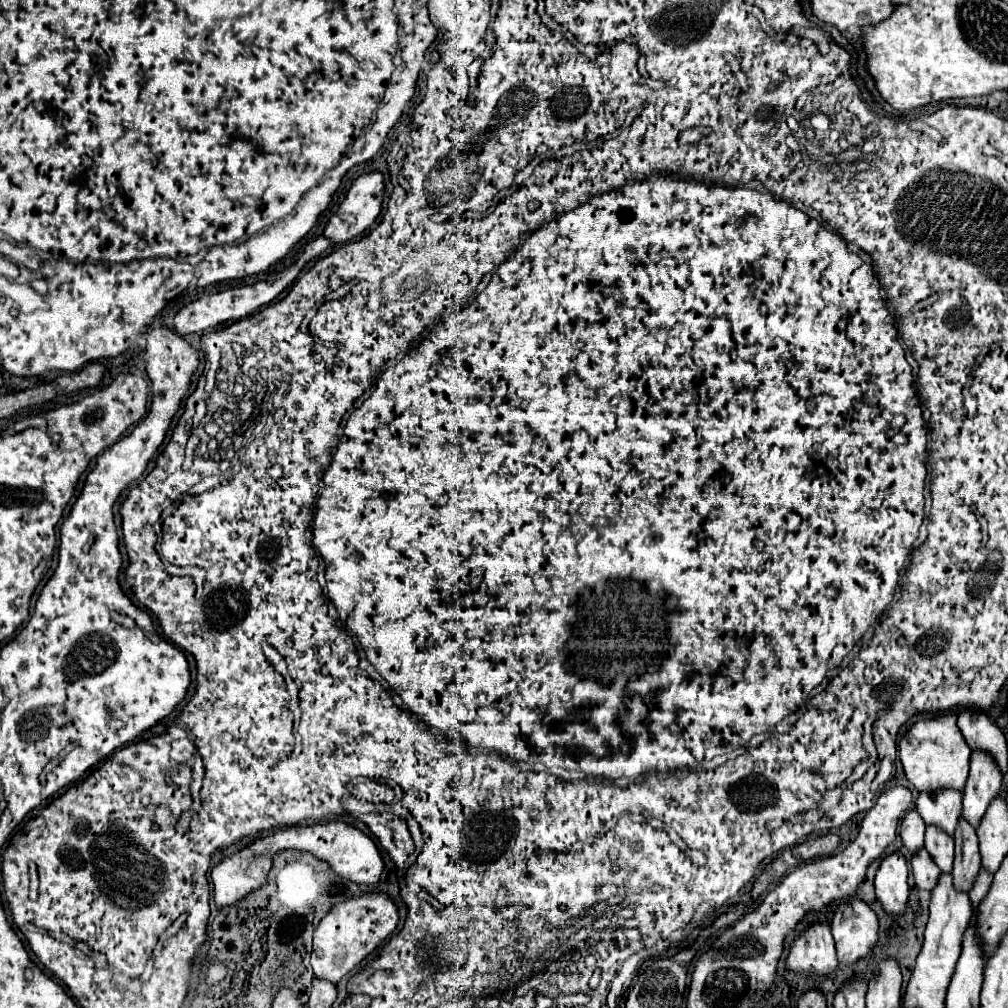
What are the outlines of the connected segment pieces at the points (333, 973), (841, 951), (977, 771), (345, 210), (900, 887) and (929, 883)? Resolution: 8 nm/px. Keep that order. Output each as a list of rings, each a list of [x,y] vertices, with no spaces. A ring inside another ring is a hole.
[[[364,894],[334,906],[318,924],[314,932],[314,948],[310,964],[316,978],[324,978],[334,986],[354,970],[368,954],[372,954],[396,928],[398,910],[386,894]]]
[[[844,900],[834,912],[832,936],[838,962],[842,966],[854,966],[868,956],[878,942],[878,918],[862,900]]]
[[[972,752],[970,758],[970,776],[964,788],[964,810],[962,816],[970,826],[978,828],[982,816],[988,810],[988,804],[1002,792],[1002,772],[996,762],[982,752]]]
[[[380,172],[364,174],[350,186],[338,212],[326,224],[324,236],[334,244],[344,244],[368,230],[382,210],[384,180]]]
[[[890,854],[876,872],[876,896],[890,916],[902,916],[908,908],[908,864],[902,854]]]
[[[920,850],[920,854],[916,854],[912,858],[912,874],[914,874],[914,882],[920,890],[934,890],[936,882],[940,878],[940,870],[938,866],[932,862],[930,854],[926,850]]]

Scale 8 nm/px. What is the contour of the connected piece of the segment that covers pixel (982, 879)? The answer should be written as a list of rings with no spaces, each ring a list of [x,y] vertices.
[[[980,870],[980,876],[978,876],[978,880],[976,880],[976,886],[970,890],[970,900],[972,900],[972,904],[974,904],[974,914],[976,914],[978,902],[988,894],[990,884],[992,884],[992,874]]]

